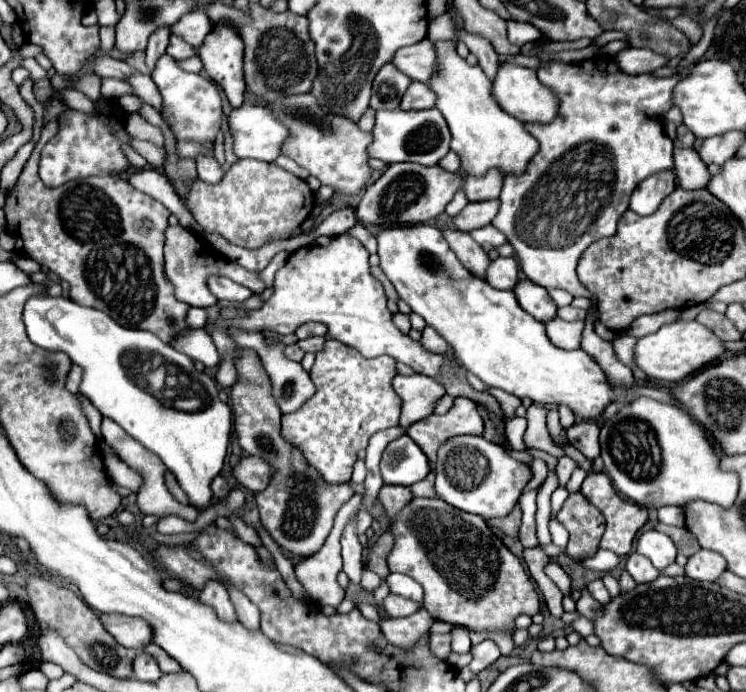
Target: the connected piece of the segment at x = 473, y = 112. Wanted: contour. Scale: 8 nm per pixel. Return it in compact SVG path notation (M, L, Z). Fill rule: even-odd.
M436 41L434 47L438 53L438 75L428 85L438 95L436 107L442 111L452 133L450 149L460 157L466 175L482 177L490 169L498 169L504 177L522 175L534 153L538 153L538 141L526 131L524 121L518 121L496 103L492 81L486 79L478 65L470 67L456 53L454 43Z

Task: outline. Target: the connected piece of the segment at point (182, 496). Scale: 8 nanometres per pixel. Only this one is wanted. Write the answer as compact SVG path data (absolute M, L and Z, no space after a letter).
M166 471L166 485L168 485L168 489L170 489L170 493L180 501L180 503L188 503L188 497L186 497L186 493L178 487L178 483L176 483L176 477L170 473L170 471Z

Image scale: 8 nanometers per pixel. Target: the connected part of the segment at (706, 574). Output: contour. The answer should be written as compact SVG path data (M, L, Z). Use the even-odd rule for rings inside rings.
M700 549L686 563L686 575L698 581L718 581L718 577L726 571L726 559L714 551Z

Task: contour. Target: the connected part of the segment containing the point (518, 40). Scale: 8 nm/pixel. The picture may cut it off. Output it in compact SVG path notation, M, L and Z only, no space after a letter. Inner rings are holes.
M508 21L508 39L514 45L524 45L524 43L536 43L542 39L540 31L528 23L514 23Z

